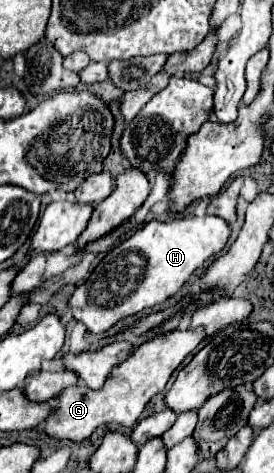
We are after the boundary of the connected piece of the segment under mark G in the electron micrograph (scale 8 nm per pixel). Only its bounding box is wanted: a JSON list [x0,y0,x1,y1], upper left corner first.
[39,328,205,442]

